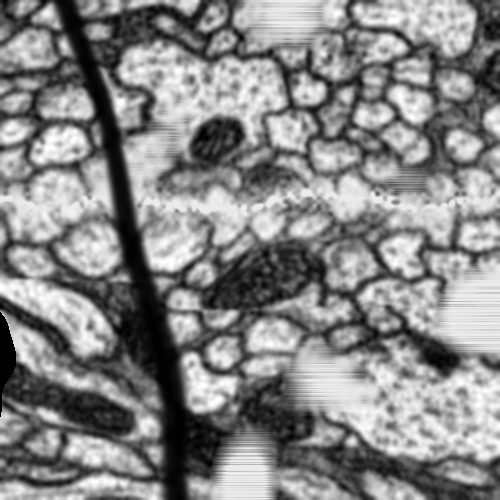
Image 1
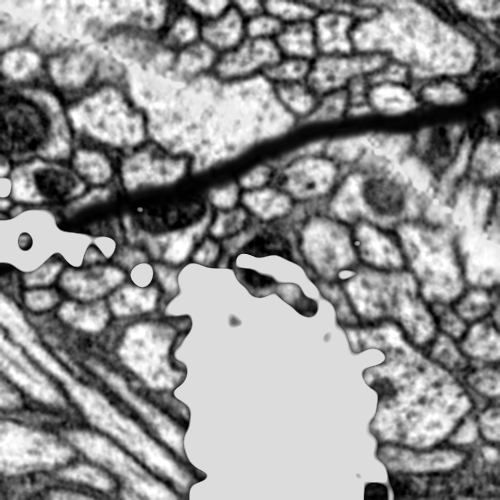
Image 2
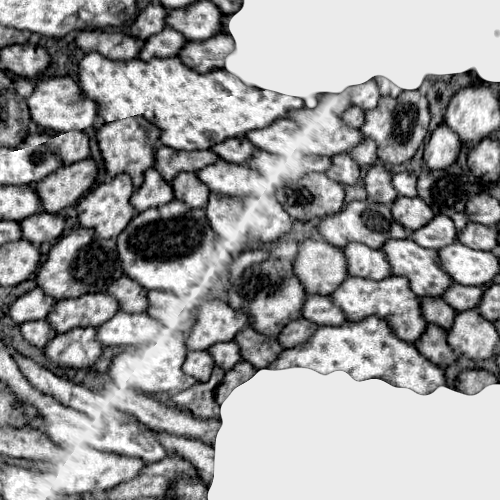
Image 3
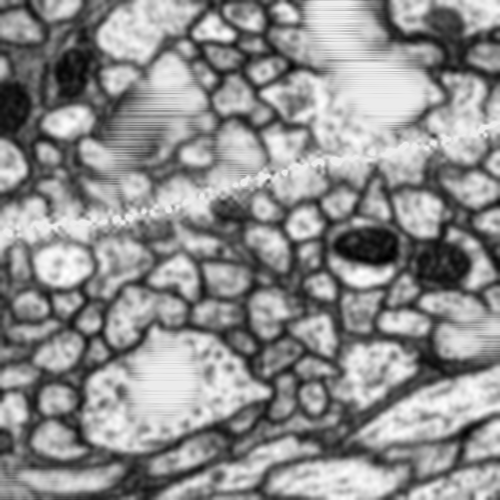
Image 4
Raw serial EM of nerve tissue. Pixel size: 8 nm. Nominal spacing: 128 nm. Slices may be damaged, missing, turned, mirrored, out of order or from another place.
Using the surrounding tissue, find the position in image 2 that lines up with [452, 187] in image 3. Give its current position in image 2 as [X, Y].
[438, 136]

